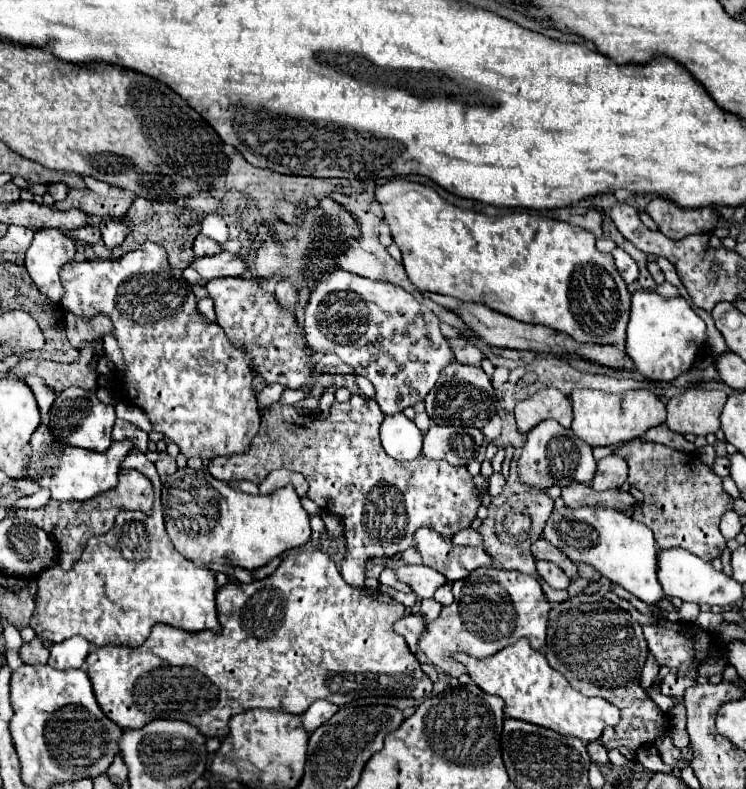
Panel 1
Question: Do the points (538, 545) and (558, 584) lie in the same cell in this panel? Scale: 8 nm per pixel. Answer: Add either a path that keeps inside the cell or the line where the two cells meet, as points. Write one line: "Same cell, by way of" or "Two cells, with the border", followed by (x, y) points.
Two cells, with the border (536, 561), (552, 562), (553, 564), (559, 566), (559, 568), (563, 570), (563, 572), (567, 574), (569, 578), (572, 579)

